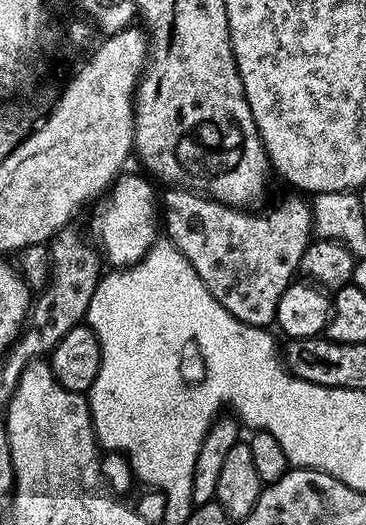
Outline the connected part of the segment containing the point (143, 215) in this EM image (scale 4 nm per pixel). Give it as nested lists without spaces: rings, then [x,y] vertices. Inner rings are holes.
[[[121,176],[107,190],[106,196],[99,202],[101,205],[97,207],[96,214],[92,217],[92,233],[96,236],[95,244],[102,250],[107,264],[108,261],[112,264],[109,266],[135,265],[144,256],[152,242],[157,240],[158,193],[156,197],[155,191],[152,190],[153,182],[147,176],[144,177]]]

